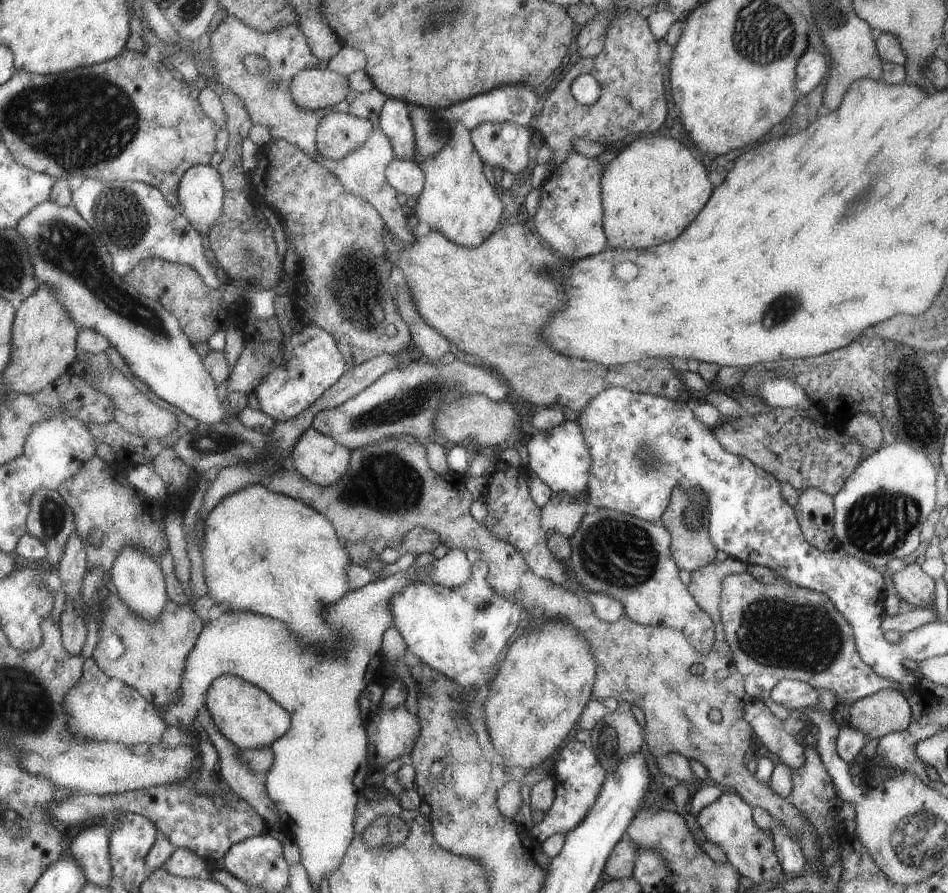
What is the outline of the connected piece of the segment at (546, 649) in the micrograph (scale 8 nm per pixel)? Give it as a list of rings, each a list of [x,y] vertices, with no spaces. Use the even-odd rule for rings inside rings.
[[[552,619],[545,621],[540,627],[528,629],[516,638],[492,676],[483,700],[486,730],[494,751],[503,758],[502,766],[531,768],[549,758],[555,752],[555,748],[563,742],[563,738],[569,734],[569,730],[575,726],[575,720],[579,718],[583,706],[589,700],[596,672],[597,663],[588,641],[569,623]]]

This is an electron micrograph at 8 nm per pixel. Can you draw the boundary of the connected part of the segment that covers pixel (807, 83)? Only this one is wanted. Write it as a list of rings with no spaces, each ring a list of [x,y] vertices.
[[[813,49],[803,52],[803,58],[799,58],[799,66],[795,66],[795,90],[798,98],[811,92],[818,82],[828,73],[828,61],[825,54]]]

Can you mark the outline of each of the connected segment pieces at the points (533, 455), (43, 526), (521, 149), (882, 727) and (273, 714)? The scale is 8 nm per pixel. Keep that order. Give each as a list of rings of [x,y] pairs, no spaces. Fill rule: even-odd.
[[[566,419],[558,426],[526,438],[528,461],[526,470],[539,480],[547,483],[553,493],[565,493],[569,498],[576,499],[586,490],[592,463],[590,450],[584,443],[583,433],[575,420]]]
[[[39,488],[32,496],[28,532],[48,548],[47,562],[59,564],[67,541],[76,532],[76,518],[65,497],[57,490]]]
[[[512,122],[479,123],[469,131],[471,142],[486,164],[513,175],[526,169],[531,143],[531,132],[526,127]]]
[[[878,690],[849,705],[847,722],[851,728],[863,731],[866,740],[902,731],[910,721],[908,701],[898,690]]]
[[[235,675],[217,678],[205,702],[219,730],[243,752],[272,746],[292,727],[292,716],[266,690]]]

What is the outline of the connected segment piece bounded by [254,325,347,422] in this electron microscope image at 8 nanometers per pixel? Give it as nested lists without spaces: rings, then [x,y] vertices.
[[[304,325],[300,332],[284,337],[282,355],[282,364],[267,374],[254,392],[259,409],[276,422],[291,420],[301,414],[347,369],[331,335],[315,325]]]

